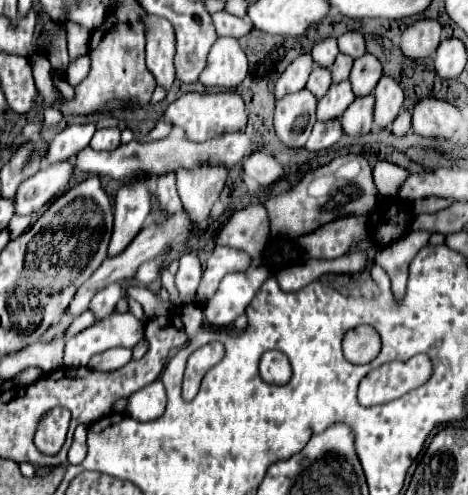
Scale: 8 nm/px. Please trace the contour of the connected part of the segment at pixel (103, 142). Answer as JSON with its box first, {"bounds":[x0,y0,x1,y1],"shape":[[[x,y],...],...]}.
{"bounds":[90,127,120,149],"shape":[[[104,127],[96,129],[90,147],[92,149],[116,149],[120,145],[120,129],[118,127]]]}

